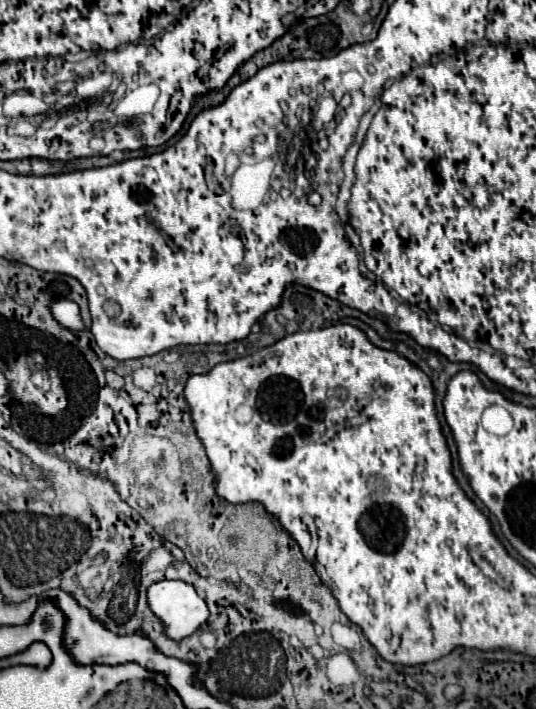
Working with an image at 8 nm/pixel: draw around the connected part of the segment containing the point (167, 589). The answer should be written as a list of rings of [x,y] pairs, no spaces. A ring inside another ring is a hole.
[[[162,580],[148,588],[148,604],[164,622],[166,634],[182,640],[208,620],[208,606],[194,586],[182,580]]]

